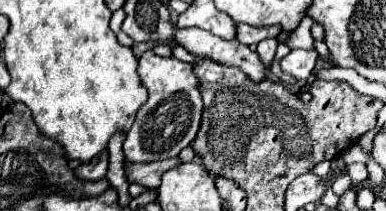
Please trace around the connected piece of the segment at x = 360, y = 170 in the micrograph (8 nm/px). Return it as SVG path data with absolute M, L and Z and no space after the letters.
M352 163L352 165L348 165L348 175L352 177L354 183L362 183L362 181L368 177L366 165L360 165L360 163Z

